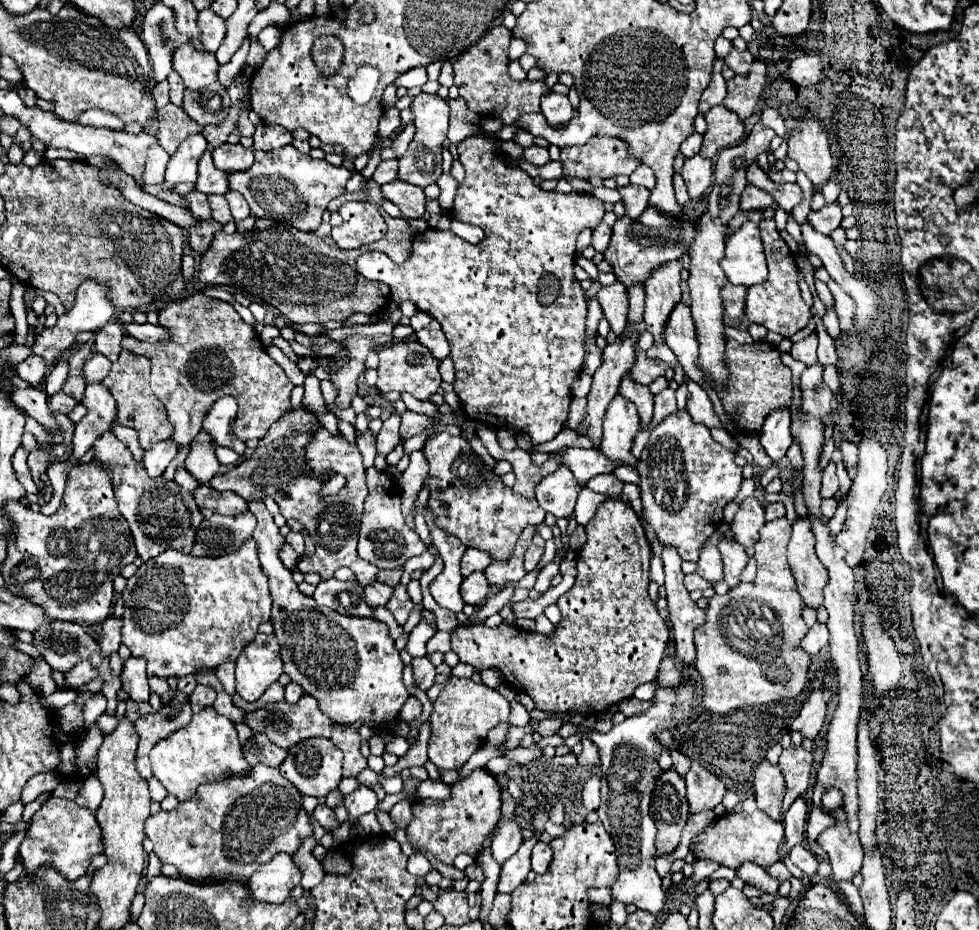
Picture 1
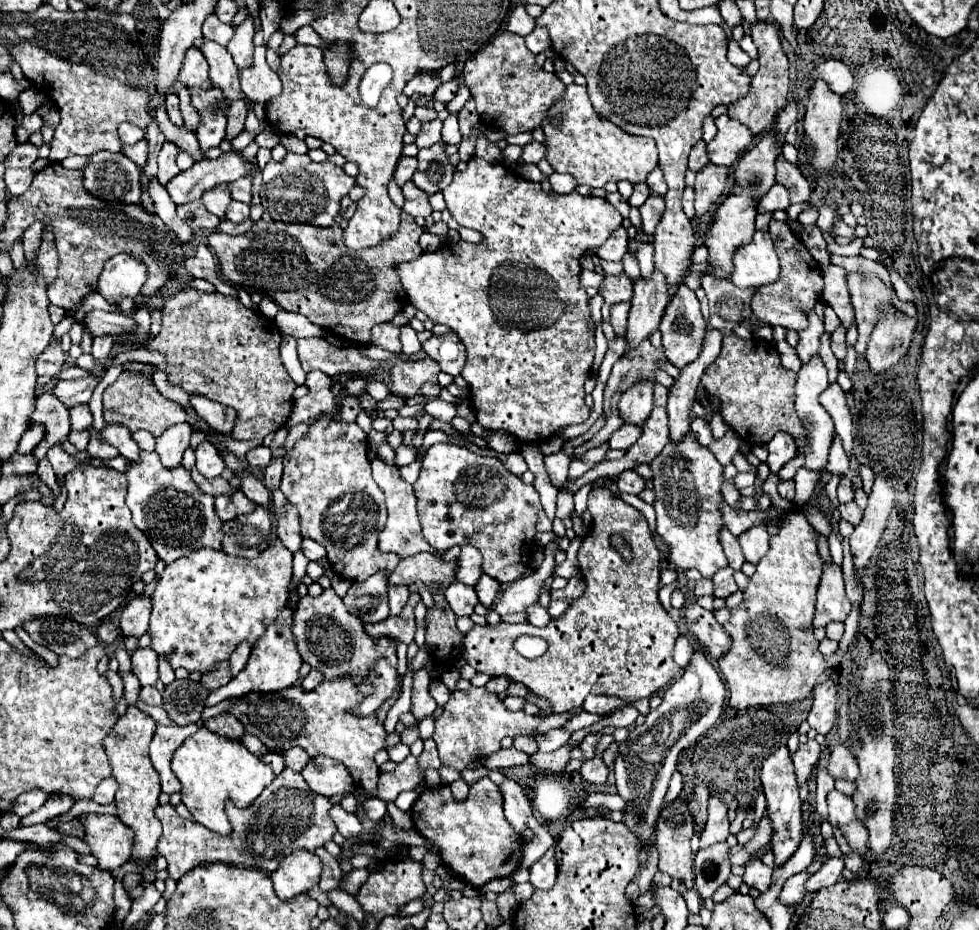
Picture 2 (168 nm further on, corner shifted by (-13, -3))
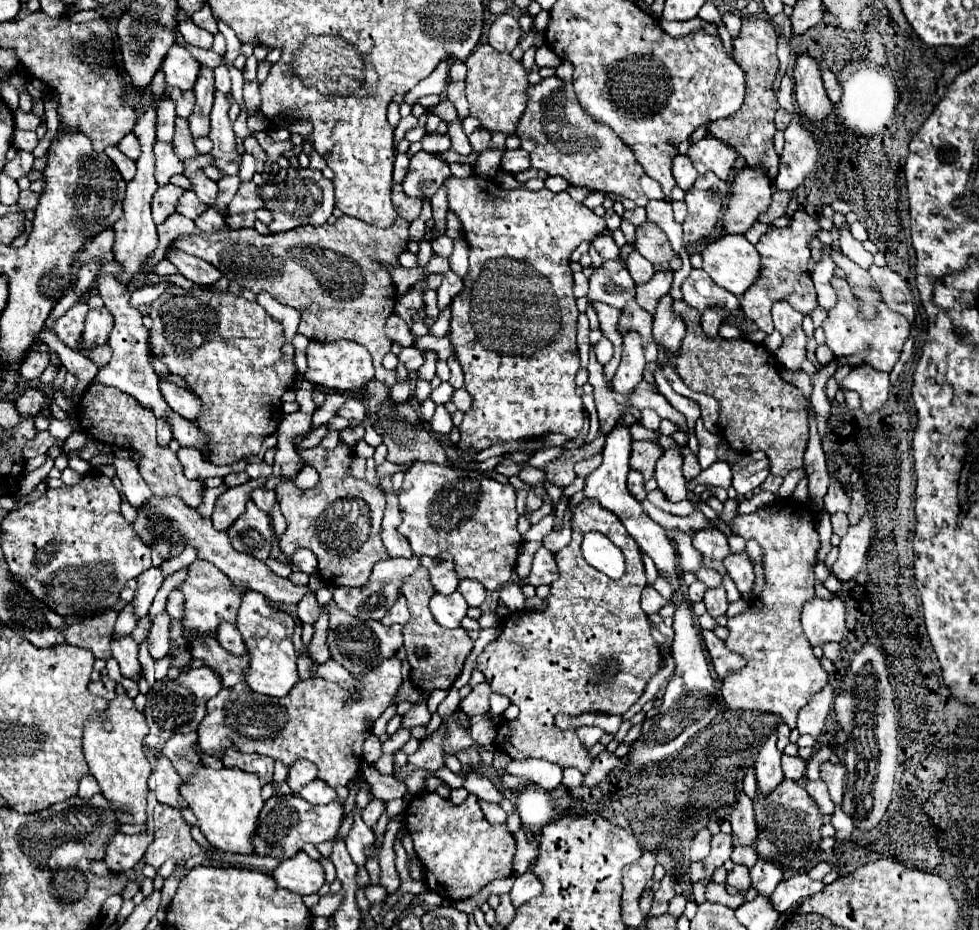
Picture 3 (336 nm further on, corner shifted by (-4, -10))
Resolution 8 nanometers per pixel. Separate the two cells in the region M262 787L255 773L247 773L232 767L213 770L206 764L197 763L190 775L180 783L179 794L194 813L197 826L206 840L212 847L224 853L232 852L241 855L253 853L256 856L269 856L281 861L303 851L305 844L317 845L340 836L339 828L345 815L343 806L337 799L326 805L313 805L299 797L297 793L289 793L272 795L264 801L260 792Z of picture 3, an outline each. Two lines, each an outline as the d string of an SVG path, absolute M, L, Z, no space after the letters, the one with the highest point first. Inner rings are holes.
M197 763L190 775L180 783L179 794L194 813L200 832L212 847L224 853L250 855L253 853L251 836L265 802L260 792L262 787L255 773L232 767L213 770L206 764Z
M297 793L272 795L264 802L259 813L256 830L251 836L253 854L278 860L292 858L303 851L305 844L317 845L340 836L339 828L345 817L343 806L335 799L326 805L313 805Z

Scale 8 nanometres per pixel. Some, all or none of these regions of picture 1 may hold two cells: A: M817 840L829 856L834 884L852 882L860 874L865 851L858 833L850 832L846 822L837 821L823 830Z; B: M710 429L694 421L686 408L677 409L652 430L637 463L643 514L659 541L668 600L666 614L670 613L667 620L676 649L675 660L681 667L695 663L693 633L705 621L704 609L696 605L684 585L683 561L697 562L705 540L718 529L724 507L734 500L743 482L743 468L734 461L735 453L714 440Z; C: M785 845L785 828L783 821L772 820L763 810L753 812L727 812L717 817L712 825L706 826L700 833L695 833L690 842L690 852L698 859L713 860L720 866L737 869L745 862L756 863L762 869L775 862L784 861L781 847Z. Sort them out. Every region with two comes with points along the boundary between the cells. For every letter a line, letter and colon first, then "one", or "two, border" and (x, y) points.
A: one
B: two, border (659, 543), (670, 543), (682, 561)
C: one

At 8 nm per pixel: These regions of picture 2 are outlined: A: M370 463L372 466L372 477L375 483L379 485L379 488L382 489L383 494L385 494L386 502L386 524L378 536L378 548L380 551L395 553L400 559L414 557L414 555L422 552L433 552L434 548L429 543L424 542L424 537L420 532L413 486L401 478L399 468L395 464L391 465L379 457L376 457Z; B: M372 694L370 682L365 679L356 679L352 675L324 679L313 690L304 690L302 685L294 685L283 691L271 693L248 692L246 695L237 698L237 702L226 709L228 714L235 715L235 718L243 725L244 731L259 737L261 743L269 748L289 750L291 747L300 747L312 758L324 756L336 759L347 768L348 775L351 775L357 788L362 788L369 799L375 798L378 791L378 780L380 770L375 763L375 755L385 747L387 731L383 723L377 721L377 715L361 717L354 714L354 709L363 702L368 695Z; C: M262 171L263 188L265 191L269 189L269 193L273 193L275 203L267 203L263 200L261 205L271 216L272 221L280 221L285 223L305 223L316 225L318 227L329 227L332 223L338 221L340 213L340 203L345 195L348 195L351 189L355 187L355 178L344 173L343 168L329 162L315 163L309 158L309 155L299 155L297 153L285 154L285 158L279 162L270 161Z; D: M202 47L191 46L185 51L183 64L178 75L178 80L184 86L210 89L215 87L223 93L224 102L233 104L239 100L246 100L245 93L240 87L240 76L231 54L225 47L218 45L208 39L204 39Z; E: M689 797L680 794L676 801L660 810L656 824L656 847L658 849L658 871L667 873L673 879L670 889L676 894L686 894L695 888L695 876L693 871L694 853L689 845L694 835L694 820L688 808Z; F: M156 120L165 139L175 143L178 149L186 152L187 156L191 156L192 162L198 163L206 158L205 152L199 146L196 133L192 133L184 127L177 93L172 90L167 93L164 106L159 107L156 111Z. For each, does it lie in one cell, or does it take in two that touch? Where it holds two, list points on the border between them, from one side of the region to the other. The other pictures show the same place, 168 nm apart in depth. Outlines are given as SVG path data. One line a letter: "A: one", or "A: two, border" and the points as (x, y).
A: one
B: one
C: one
D: two, border (200, 49), (200, 52), (207, 61), (207, 77), (211, 87)
E: one
F: two, border (164, 106), (167, 117), (177, 126), (183, 126)

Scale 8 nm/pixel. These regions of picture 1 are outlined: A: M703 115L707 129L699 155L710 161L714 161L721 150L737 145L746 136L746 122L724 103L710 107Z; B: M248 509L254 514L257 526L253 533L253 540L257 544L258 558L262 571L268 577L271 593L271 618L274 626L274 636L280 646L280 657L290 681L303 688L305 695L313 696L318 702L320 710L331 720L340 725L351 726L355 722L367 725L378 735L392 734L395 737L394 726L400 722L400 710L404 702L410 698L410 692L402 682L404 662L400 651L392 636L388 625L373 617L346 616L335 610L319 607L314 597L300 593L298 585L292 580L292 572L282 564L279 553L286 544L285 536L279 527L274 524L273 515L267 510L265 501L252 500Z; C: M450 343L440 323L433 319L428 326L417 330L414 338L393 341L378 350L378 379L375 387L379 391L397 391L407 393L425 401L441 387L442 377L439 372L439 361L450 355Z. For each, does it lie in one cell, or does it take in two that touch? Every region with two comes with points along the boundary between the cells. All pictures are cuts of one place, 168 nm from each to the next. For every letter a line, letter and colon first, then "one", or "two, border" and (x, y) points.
A: one
B: one
C: two, border (414, 338), (427, 349), (439, 360)

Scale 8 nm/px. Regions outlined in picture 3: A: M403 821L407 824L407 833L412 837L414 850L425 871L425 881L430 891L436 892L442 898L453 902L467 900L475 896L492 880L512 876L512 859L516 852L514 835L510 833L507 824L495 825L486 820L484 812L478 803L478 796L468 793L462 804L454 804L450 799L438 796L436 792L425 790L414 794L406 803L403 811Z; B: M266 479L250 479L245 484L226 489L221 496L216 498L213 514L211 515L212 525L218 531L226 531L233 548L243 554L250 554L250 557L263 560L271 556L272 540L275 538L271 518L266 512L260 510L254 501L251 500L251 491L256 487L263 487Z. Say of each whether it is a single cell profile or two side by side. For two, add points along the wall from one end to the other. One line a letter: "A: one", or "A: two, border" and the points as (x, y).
A: one
B: two, border (250, 498), (245, 504), (243, 512), (225, 530)

